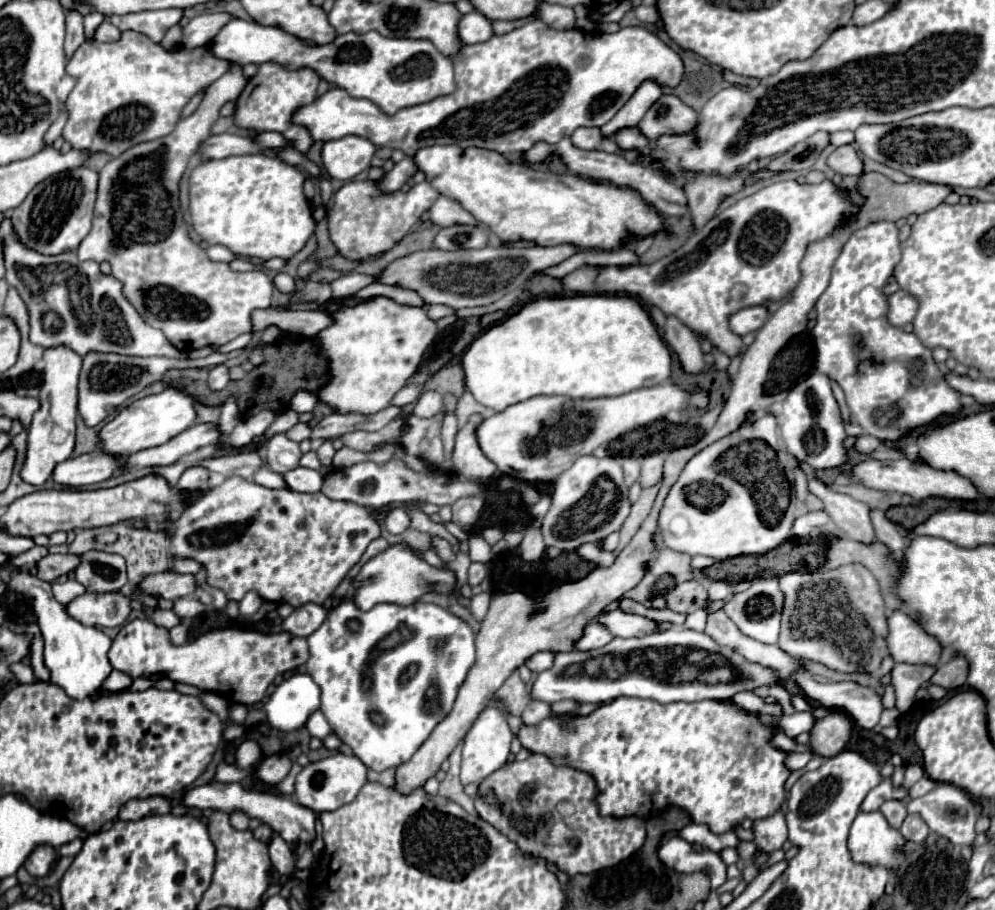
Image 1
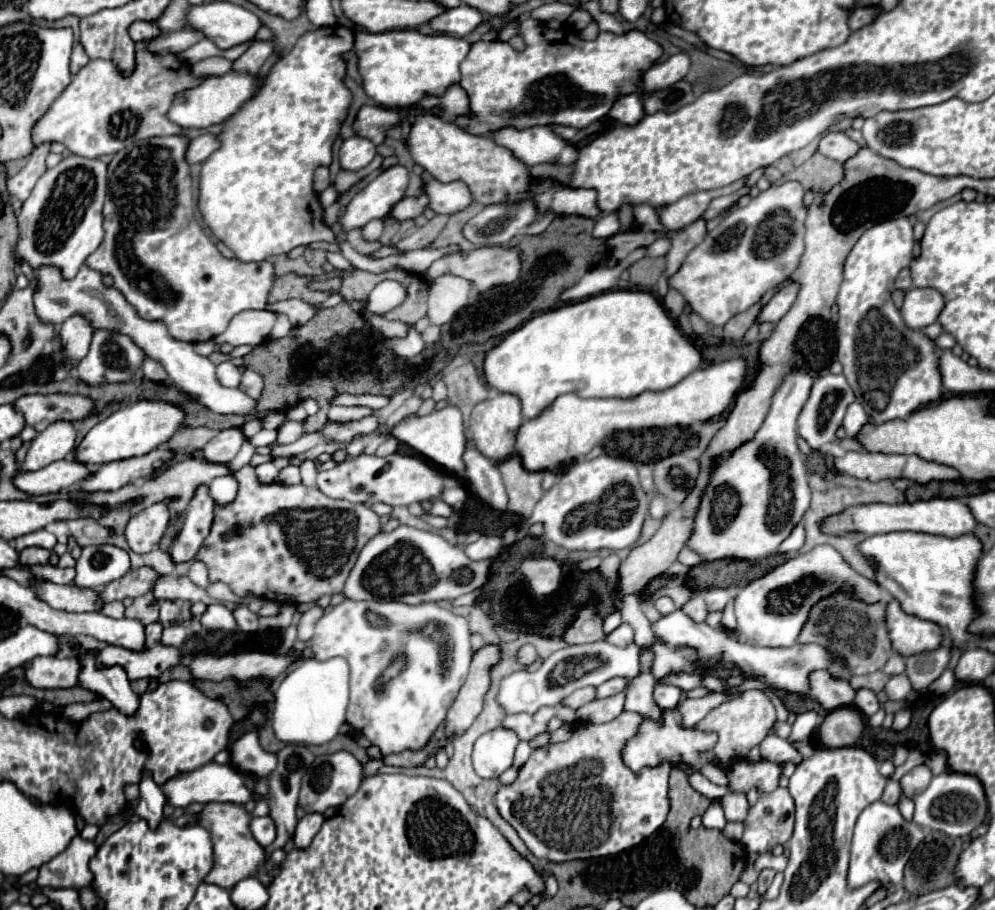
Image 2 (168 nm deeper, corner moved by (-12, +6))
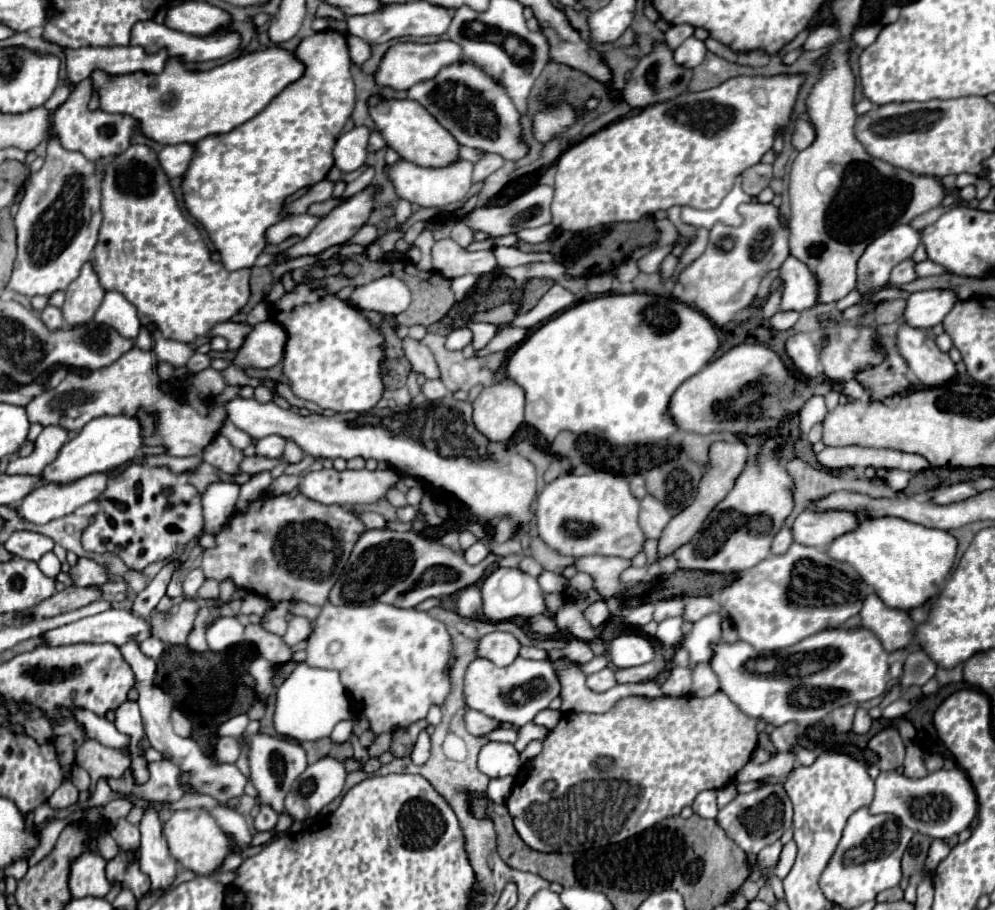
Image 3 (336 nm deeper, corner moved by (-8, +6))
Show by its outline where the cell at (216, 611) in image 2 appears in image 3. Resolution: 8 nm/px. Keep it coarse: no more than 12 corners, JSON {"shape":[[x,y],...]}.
{"shape":[[219,618],[207,628],[213,652],[243,642],[237,618]]}

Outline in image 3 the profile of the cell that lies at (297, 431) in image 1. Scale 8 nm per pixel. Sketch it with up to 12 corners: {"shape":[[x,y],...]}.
{"shape":[[267,436],[255,442],[255,454],[279,458],[285,438]]}

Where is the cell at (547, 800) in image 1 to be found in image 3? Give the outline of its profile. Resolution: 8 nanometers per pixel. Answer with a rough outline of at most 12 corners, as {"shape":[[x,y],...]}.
{"shape":[[721,690],[565,712],[505,806],[539,852],[623,842],[735,780]]}

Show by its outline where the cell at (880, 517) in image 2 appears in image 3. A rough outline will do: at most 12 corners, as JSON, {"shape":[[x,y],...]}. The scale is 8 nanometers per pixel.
{"shape":[[801,512],[793,540],[829,546],[861,520],[851,512]]}

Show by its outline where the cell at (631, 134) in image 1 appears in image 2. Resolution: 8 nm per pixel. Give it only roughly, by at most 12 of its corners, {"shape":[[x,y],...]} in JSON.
{"shape":[[627,94],[613,104],[609,118],[623,126],[643,120],[639,94]]}

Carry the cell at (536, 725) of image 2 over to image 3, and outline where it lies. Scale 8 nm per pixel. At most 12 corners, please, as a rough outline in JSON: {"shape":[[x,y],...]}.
{"shape":[[467,710],[463,716],[467,732],[485,736],[499,724],[497,720]]}

